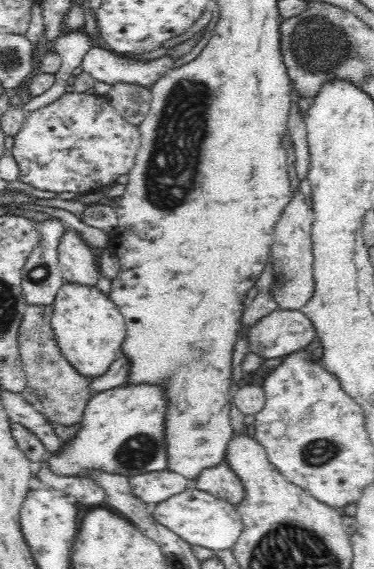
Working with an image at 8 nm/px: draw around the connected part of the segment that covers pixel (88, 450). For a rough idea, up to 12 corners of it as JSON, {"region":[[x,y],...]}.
{"region":[[157,384],[91,392],[46,465],[61,476],[165,470]]}

